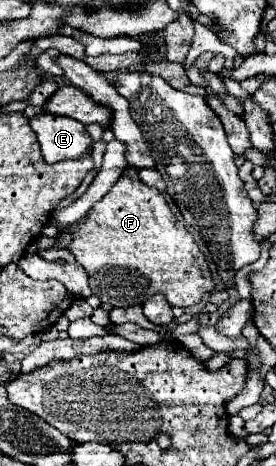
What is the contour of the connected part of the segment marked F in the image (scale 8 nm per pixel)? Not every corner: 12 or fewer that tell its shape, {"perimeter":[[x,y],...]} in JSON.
{"perimeter":[[127,168],[67,226],[93,294],[215,290],[209,262],[157,188]]}

